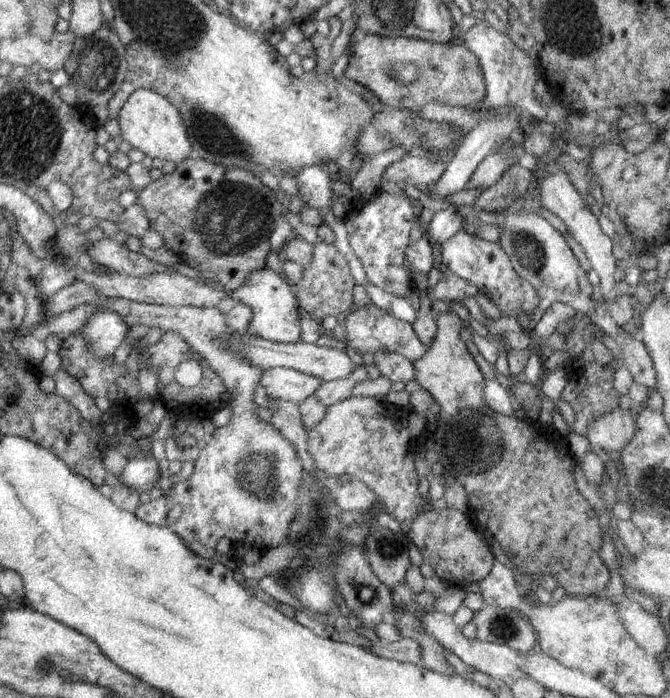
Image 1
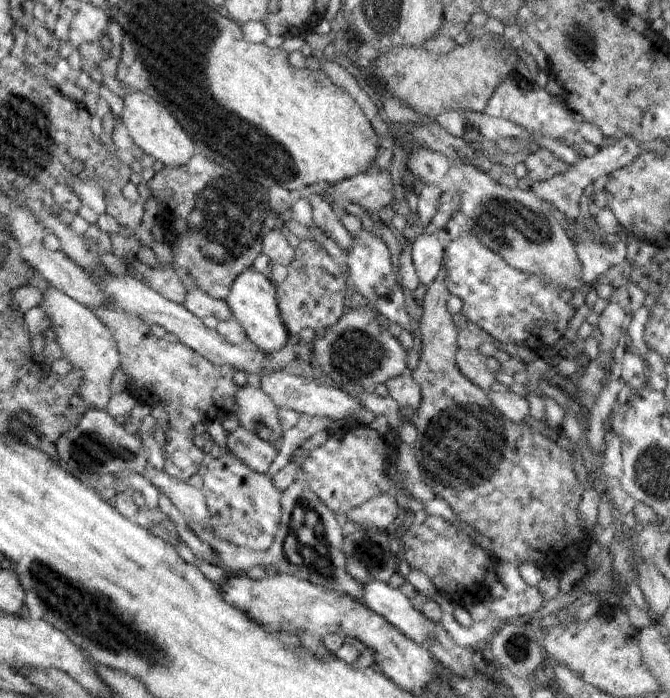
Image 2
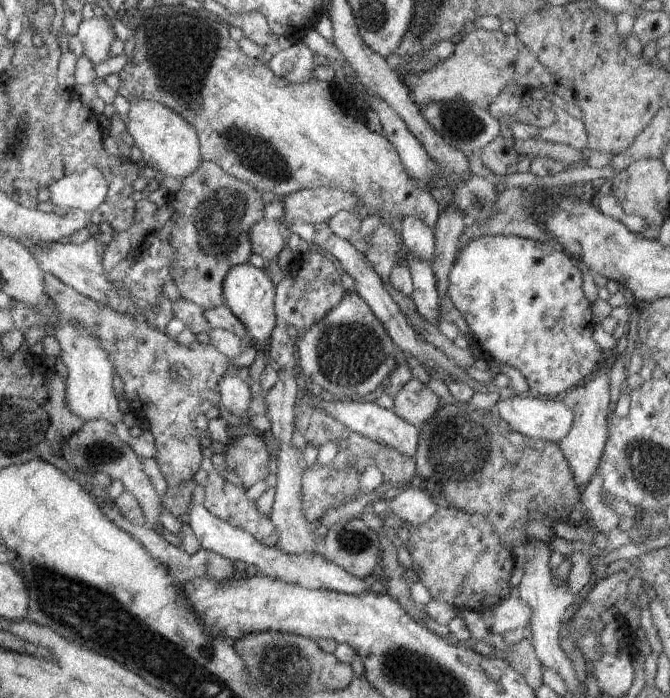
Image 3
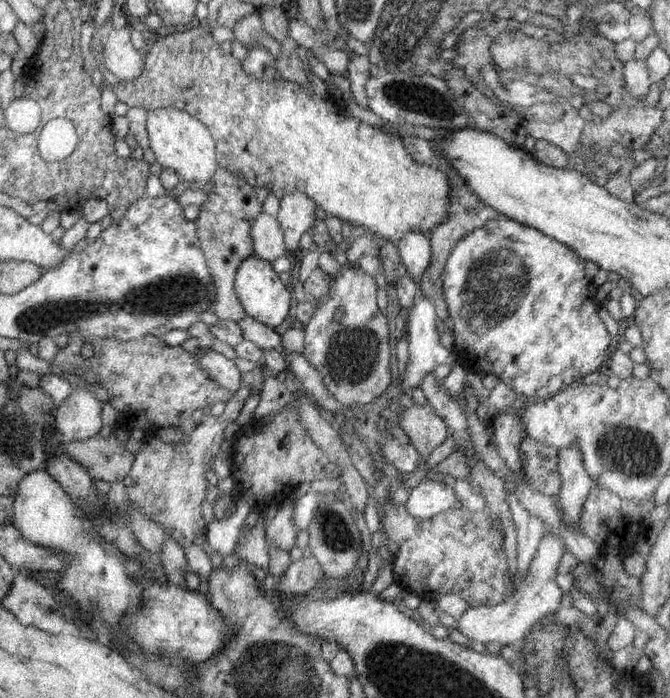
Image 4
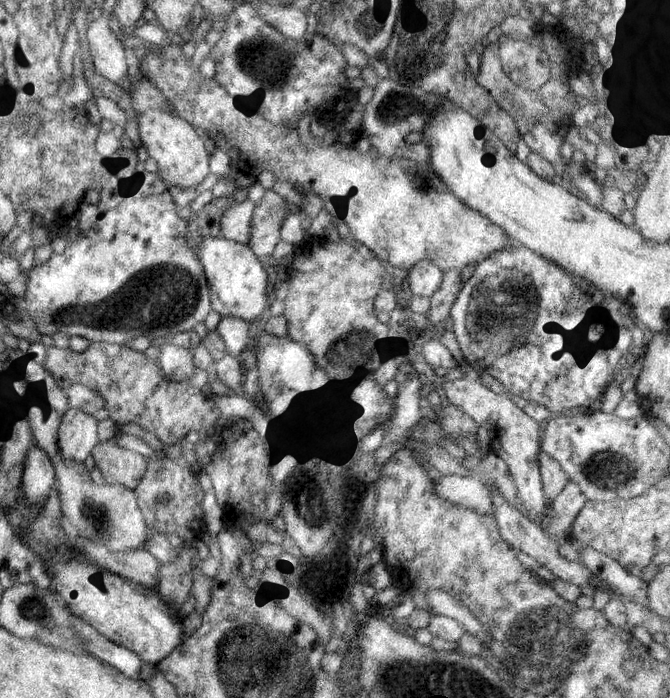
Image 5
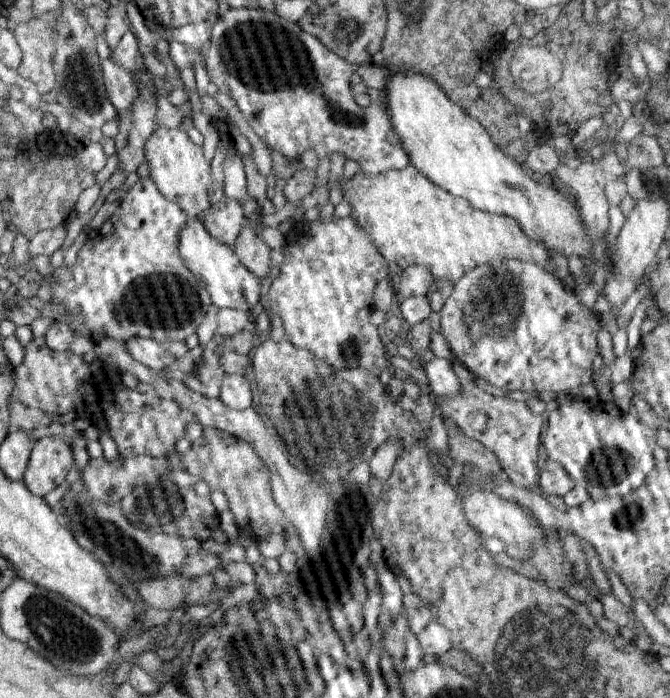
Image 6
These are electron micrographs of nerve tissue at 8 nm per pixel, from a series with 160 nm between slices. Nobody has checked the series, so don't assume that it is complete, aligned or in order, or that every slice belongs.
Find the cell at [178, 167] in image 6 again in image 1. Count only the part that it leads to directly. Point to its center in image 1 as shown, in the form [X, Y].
[150, 124]

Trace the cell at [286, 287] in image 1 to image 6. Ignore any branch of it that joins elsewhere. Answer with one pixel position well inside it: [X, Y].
[230, 286]

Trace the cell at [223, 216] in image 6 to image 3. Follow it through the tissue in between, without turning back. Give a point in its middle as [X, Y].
[268, 239]

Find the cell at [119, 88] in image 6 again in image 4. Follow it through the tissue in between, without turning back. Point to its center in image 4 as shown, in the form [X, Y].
[120, 55]

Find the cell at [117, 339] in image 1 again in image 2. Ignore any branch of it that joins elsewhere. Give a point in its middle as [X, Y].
[85, 340]

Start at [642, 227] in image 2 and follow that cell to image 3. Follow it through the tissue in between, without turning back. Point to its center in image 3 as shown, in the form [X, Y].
[645, 188]

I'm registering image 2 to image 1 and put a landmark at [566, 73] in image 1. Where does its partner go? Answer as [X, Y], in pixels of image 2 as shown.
[571, 77]

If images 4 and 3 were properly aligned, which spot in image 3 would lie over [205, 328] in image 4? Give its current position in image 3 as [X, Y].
[188, 328]

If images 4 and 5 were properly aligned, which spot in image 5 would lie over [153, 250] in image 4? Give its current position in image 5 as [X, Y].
[143, 246]

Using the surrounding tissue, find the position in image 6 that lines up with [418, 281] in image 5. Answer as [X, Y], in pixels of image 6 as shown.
[413, 272]

